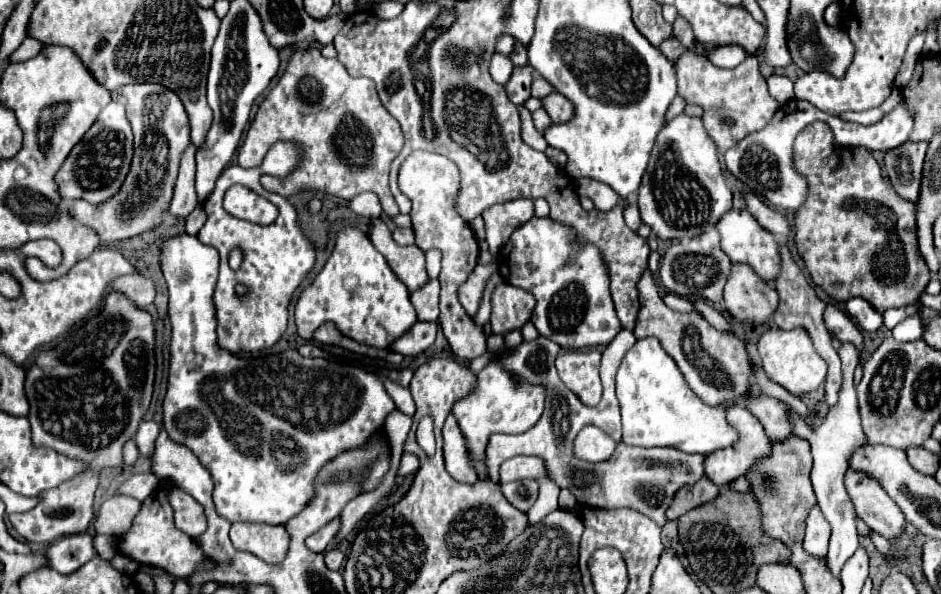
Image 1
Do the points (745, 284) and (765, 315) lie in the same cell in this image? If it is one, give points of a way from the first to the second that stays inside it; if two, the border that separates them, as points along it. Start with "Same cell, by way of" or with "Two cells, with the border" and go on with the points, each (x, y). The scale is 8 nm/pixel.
Same cell, by way of (755, 299)

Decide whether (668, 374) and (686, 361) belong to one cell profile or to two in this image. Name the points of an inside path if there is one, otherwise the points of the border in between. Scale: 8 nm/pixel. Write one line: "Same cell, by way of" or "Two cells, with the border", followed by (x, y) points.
Two cells, with the border (654, 336), (661, 341), (664, 349), (673, 358), (675, 364), (677, 364), (677, 368), (685, 379), (686, 385), (701, 400)

